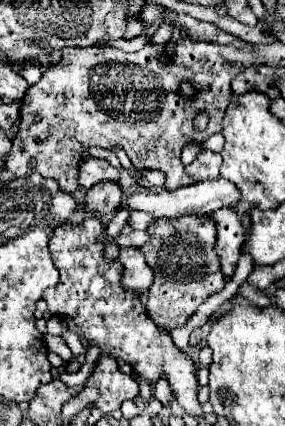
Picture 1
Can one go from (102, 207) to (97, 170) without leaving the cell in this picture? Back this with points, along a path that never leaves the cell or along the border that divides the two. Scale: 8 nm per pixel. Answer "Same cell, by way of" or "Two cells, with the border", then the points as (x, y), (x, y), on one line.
Two cells, with the border (88, 189), (94, 186), (94, 184), (99, 184), (105, 181), (118, 181)

